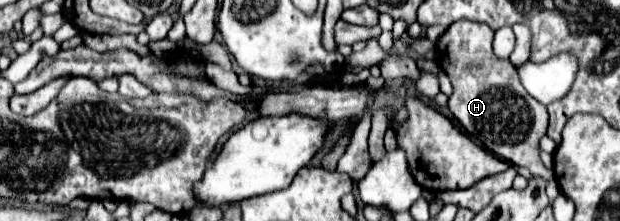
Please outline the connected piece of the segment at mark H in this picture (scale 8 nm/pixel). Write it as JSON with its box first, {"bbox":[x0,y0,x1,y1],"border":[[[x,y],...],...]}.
{"bbox":[435,21,553,181],"border":[[[457,21],[439,37],[435,45],[435,59],[451,79],[453,95],[449,97],[449,109],[461,127],[497,157],[511,165],[527,167],[533,175],[551,181],[553,171],[547,171],[539,157],[539,141],[547,131],[547,109],[525,93],[515,69],[529,59],[529,27],[515,25],[513,31],[517,35],[517,45],[511,53],[511,61],[507,61],[495,57],[491,49],[491,27],[473,21]]]}

